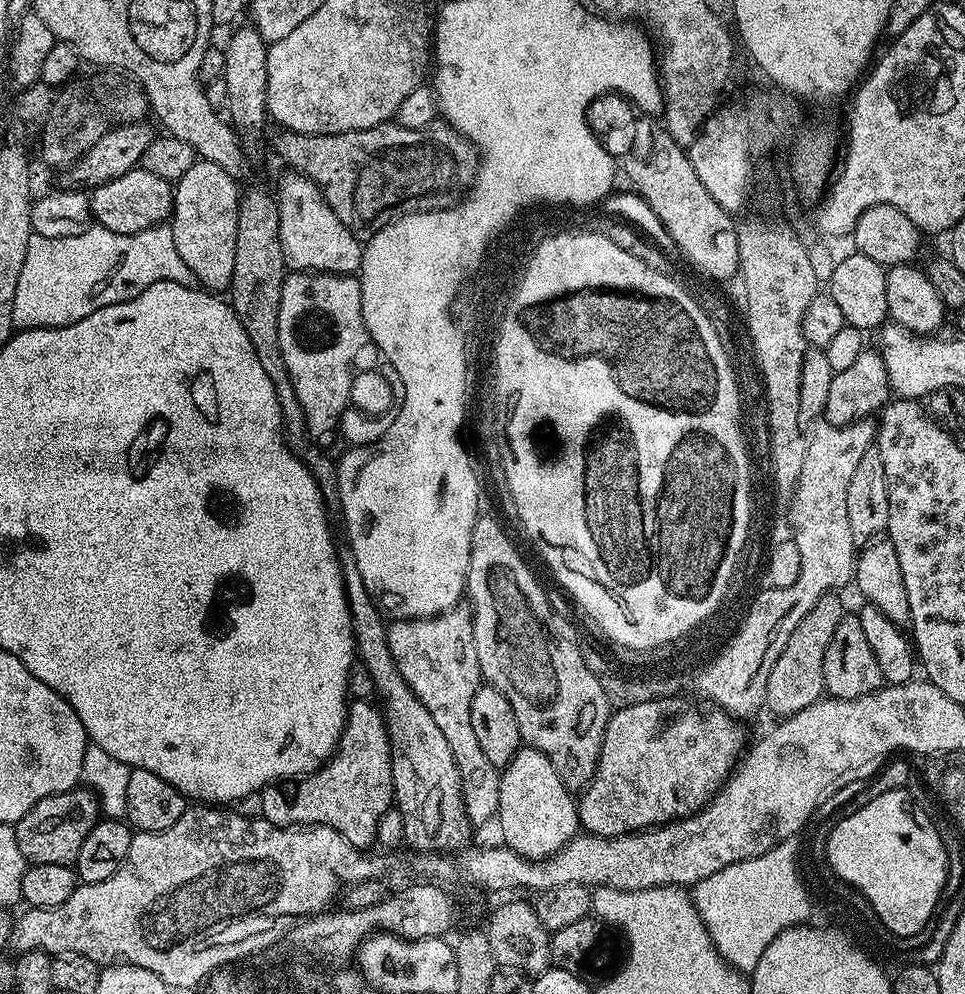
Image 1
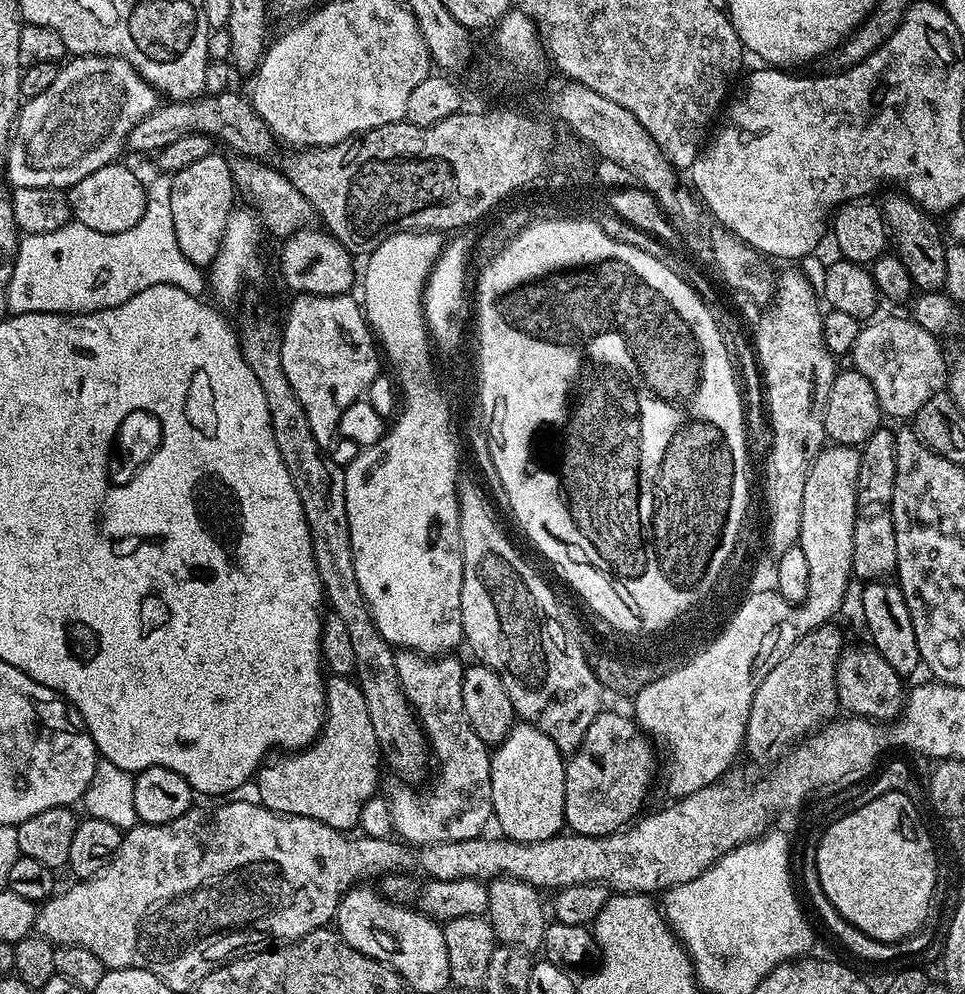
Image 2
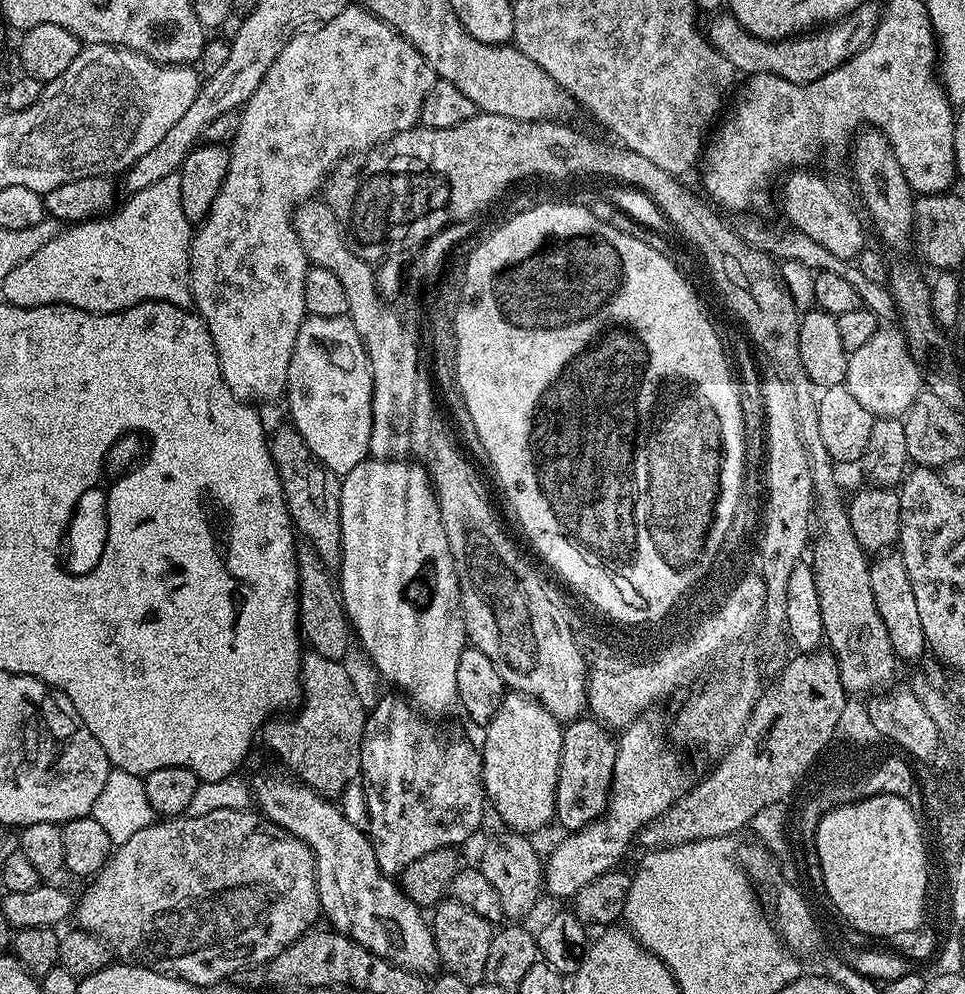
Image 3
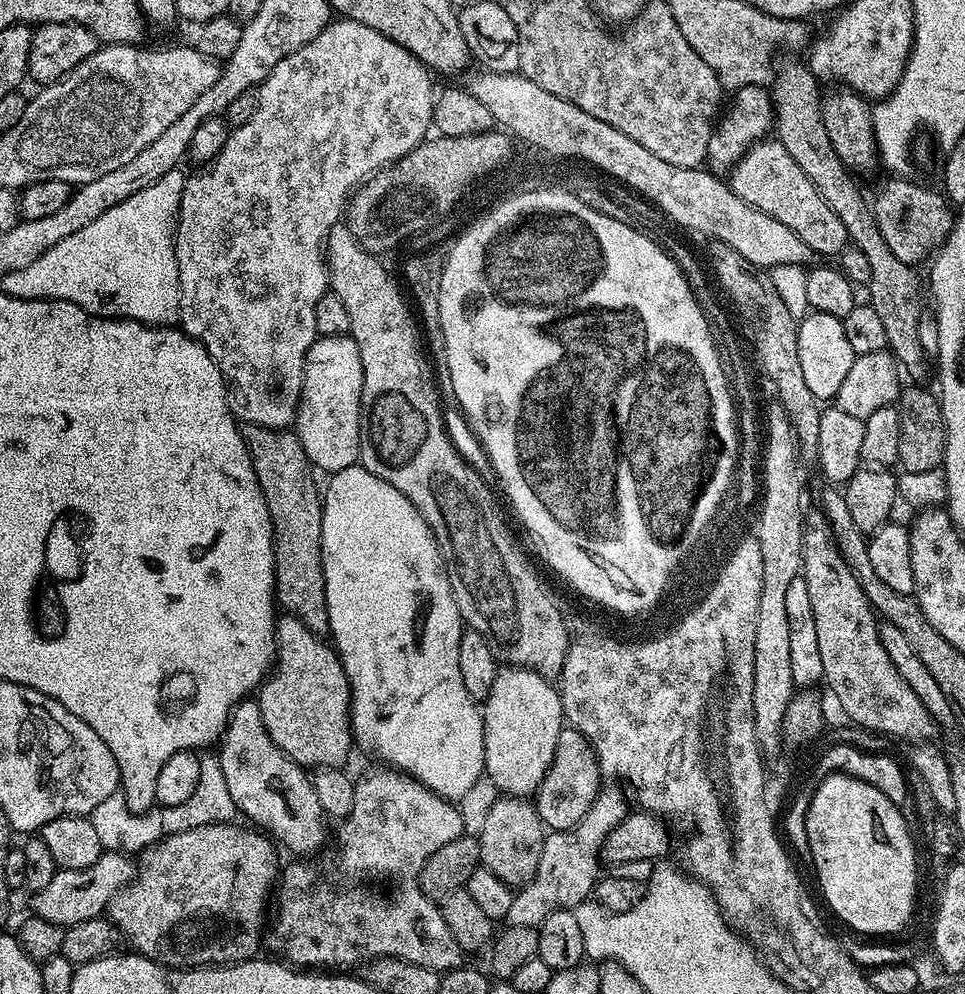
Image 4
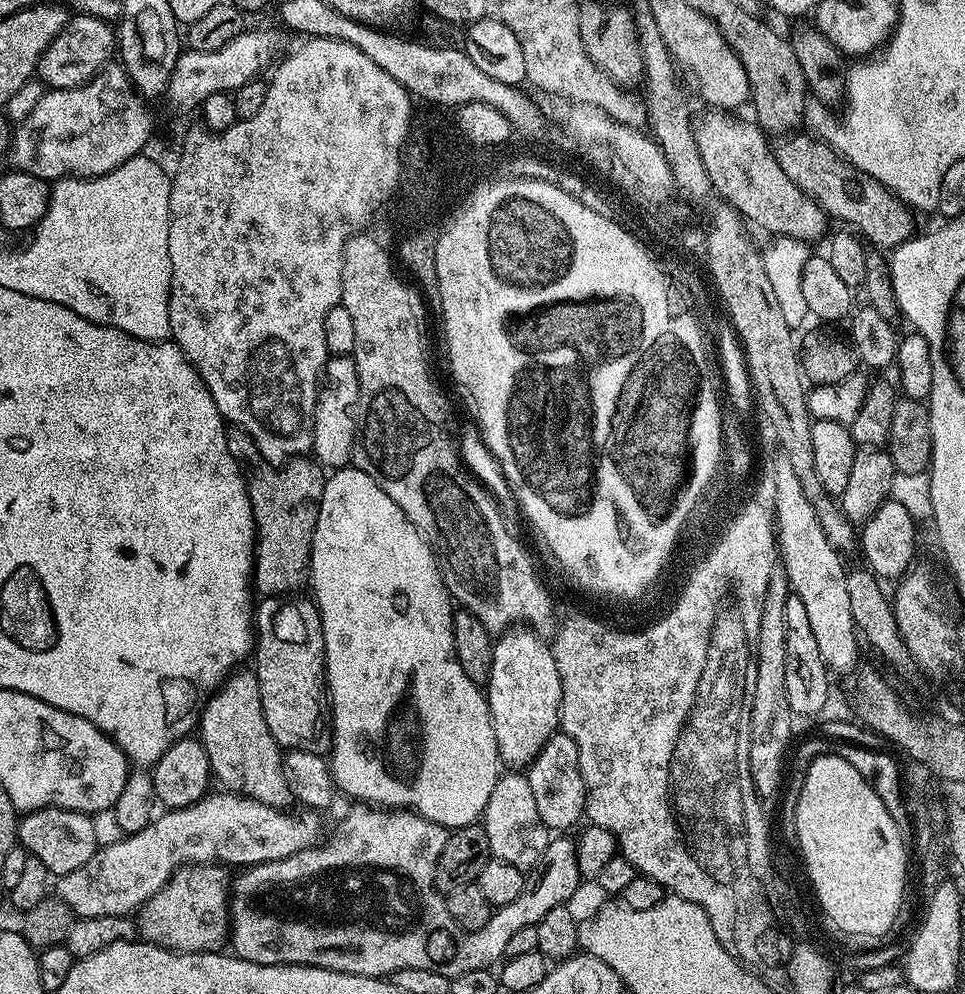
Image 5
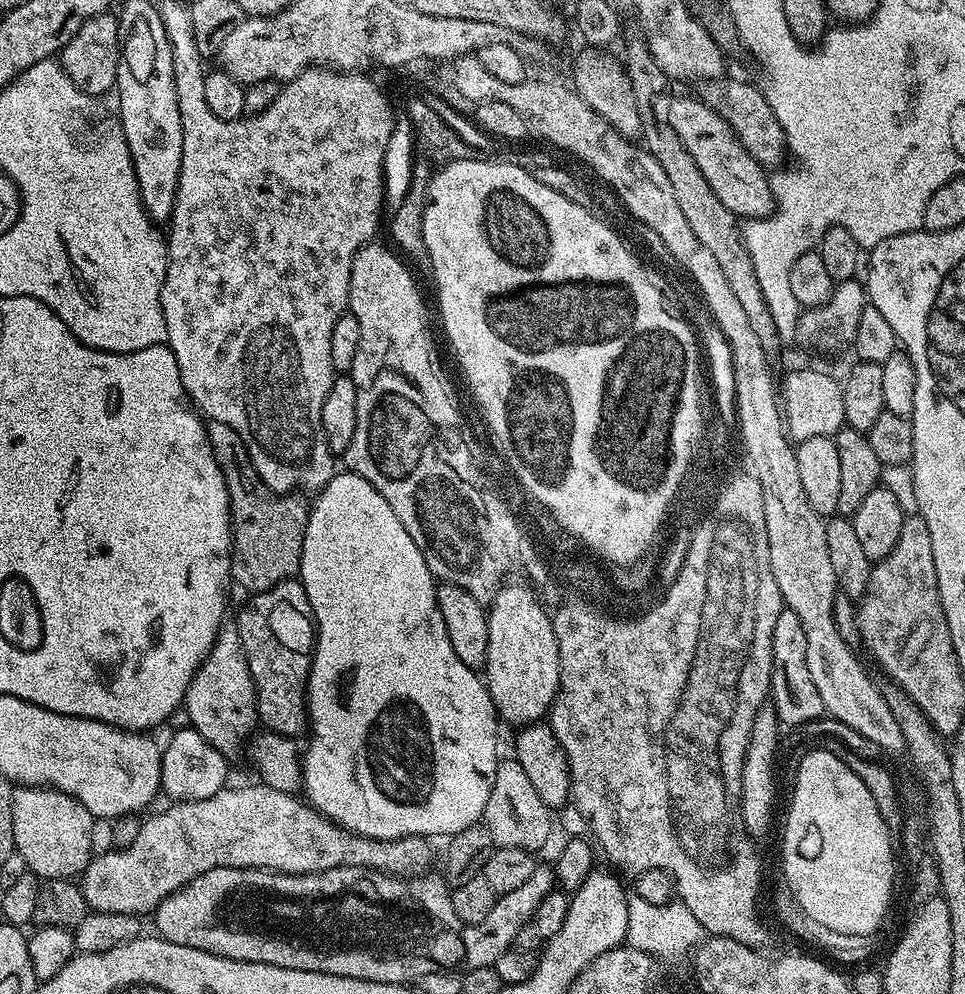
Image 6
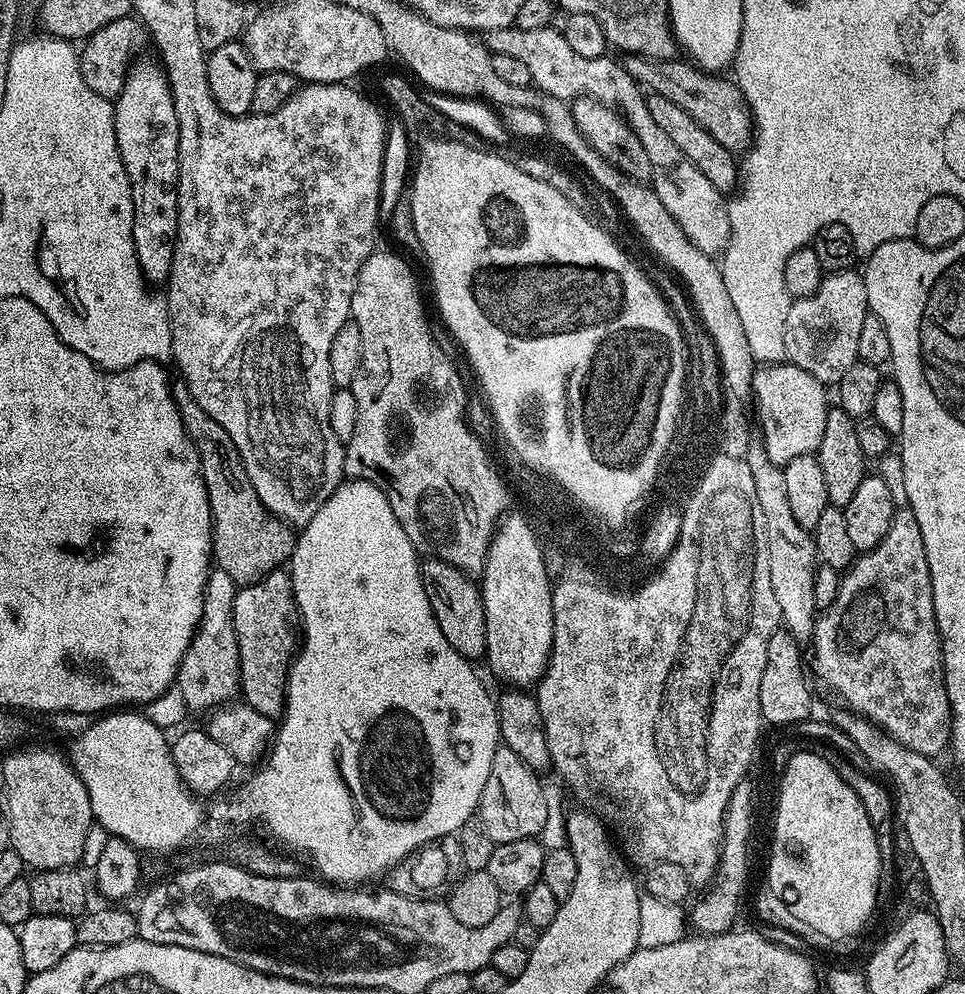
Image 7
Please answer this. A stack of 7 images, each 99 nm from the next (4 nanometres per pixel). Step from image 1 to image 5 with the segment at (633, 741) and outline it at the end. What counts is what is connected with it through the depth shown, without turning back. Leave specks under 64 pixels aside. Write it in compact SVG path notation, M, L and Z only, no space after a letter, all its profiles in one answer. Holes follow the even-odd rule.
M557 730L538 750L526 769L526 775L534 794L534 803L538 806L538 815L548 829L568 830L564 828L581 823L579 820L584 816L584 783L582 770L578 766L578 746L574 746L574 738L567 736L563 730Z

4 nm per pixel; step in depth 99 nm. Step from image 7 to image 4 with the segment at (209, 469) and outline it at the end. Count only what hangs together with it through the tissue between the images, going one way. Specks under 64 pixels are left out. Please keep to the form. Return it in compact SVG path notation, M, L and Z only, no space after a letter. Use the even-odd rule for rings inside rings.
M240 424L240 433L246 442L246 450L252 459L254 474L262 486L266 498L266 510L270 510L272 541L274 542L274 578L276 579L276 602L285 613L297 616L317 634L328 632L328 611L326 610L326 578L322 570L322 492L316 489L314 469L302 450L302 442L295 431L277 430L257 424Z

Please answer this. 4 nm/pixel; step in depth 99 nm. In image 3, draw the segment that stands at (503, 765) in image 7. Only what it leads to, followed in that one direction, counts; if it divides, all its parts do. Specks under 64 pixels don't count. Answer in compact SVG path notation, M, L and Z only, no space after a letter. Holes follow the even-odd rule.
M500 830L497 836L492 836L485 842L484 849L480 852L480 872L486 874L490 886L498 890L504 916L508 918L526 915L535 906L540 892L542 896L544 868L540 864L540 856L536 853L535 846L528 840L531 839L523 832Z

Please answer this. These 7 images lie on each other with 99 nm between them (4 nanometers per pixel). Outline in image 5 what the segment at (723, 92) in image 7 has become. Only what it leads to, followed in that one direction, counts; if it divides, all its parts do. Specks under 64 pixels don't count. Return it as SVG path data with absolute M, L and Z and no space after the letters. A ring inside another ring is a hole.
M791 132L777 140L773 143L773 152L779 166L833 221L845 220L848 223L845 225L851 226L869 245L880 250L897 248L902 242L912 239L913 209L876 179L865 175L856 177L855 169L843 157L824 141L807 133Z

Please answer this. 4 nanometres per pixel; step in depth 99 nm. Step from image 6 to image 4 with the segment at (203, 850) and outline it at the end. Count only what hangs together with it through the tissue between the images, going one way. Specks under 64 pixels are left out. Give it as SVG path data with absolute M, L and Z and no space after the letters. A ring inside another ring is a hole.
M105 852L100 855L94 866L82 870L61 868L50 878L46 890L38 890L31 897L31 911L38 918L46 918L61 926L86 922L95 916L104 916L109 904L117 894L136 876L137 865L131 855L123 852Z

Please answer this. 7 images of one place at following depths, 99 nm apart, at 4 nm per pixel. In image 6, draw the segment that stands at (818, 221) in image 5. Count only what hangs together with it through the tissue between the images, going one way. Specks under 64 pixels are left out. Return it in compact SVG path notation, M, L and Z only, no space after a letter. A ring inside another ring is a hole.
M673 95L668 101L668 106L670 126L678 134L678 139L686 152L694 158L695 165L701 170L718 201L737 218L743 218L745 221L771 216L776 199L772 196L769 173L743 148L731 126L695 95Z

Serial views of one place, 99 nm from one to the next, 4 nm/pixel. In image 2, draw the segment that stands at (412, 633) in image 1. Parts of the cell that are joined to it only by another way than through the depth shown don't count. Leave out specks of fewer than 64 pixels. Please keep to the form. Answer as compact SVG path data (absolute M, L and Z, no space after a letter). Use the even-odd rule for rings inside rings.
M400 650L396 652L398 678L409 704L416 709L420 725L424 727L424 735L428 737L431 755L440 763L436 772L436 781L432 784L432 793L428 800L416 800L415 787L400 786L387 797L392 815L393 833L405 845L423 846L425 844L441 844L451 840L475 840L484 828L484 816L492 816L492 791L490 790L490 770L492 769L492 752L489 745L474 734L468 725L468 719L462 706L462 678L465 665L455 660L455 655L441 654L435 658L421 656L419 652Z

